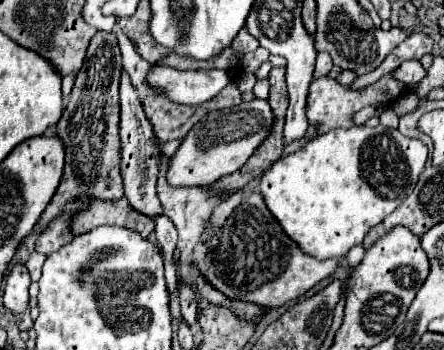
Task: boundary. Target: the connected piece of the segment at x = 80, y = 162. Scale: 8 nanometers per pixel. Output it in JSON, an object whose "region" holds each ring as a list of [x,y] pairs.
{"region":[[[96,32],[90,40],[84,64],[76,74],[68,104],[56,126],[56,134],[66,146],[66,166],[62,182],[40,218],[40,228],[56,218],[64,204],[80,196],[96,196],[100,200],[118,200],[124,196],[120,176],[120,138],[118,138],[118,82],[122,76],[120,48],[114,32]]]}

